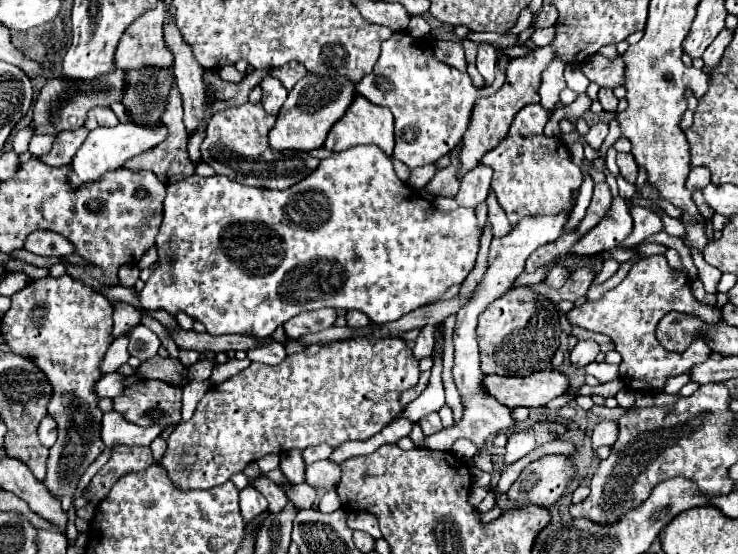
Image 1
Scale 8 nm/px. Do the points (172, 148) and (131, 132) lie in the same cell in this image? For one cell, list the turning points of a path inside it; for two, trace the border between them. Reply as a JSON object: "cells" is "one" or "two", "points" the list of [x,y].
{"cells":"two","points":[[122,167],[130,158],[138,157],[142,152],[154,149],[166,141],[166,138],[169,136],[169,128],[167,123],[162,120]]}

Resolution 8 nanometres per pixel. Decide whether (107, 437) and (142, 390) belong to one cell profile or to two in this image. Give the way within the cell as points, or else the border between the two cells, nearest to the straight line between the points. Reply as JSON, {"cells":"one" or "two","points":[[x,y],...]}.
{"cells":"two","points":[[114,410],[122,414],[122,416],[126,418],[128,422],[132,422],[132,424],[137,424],[141,427],[150,427],[155,425],[165,427]]}

